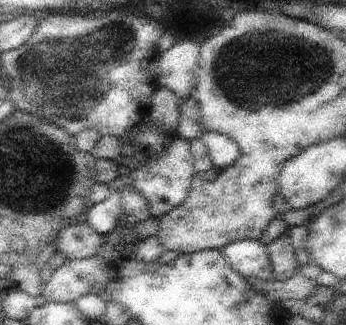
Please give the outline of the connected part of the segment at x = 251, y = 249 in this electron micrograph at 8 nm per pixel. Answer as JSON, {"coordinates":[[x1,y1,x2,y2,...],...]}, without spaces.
{"coordinates":[[238,240,220,251,242,277,264,281,273,279,273,265,267,245,260,240]]}

